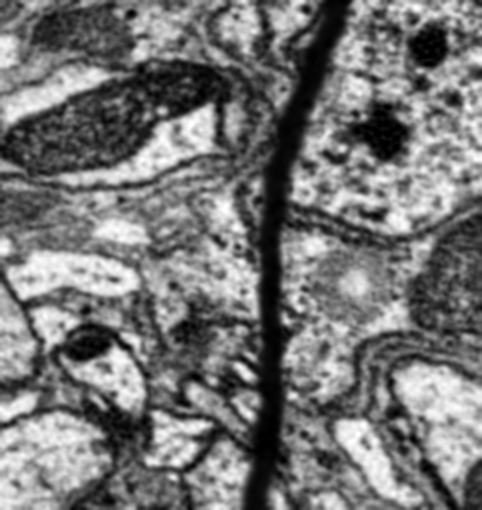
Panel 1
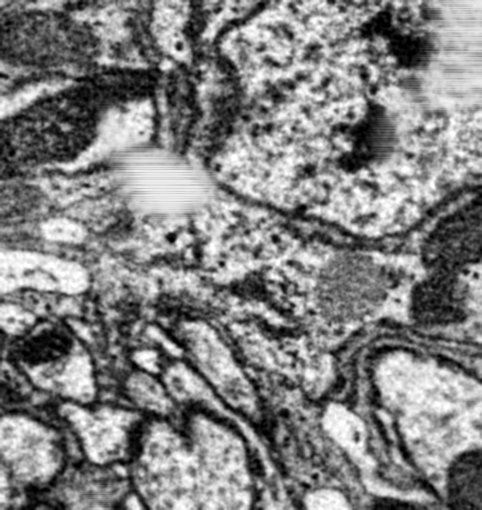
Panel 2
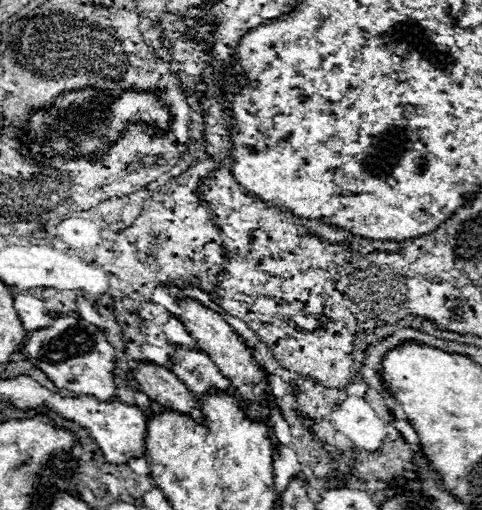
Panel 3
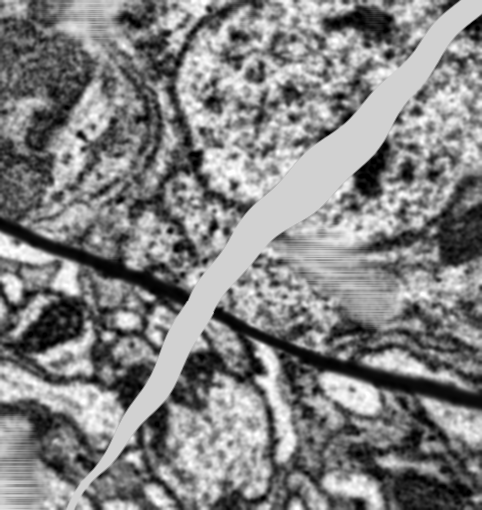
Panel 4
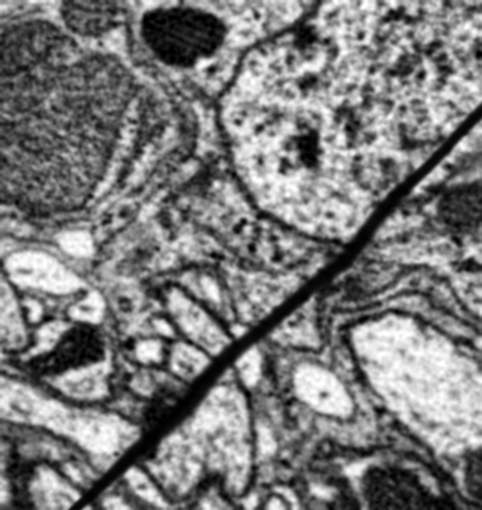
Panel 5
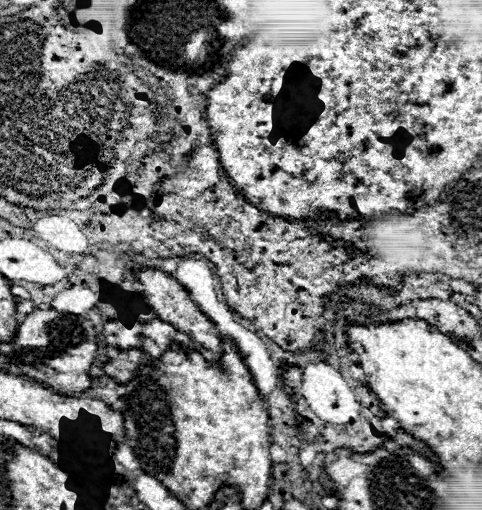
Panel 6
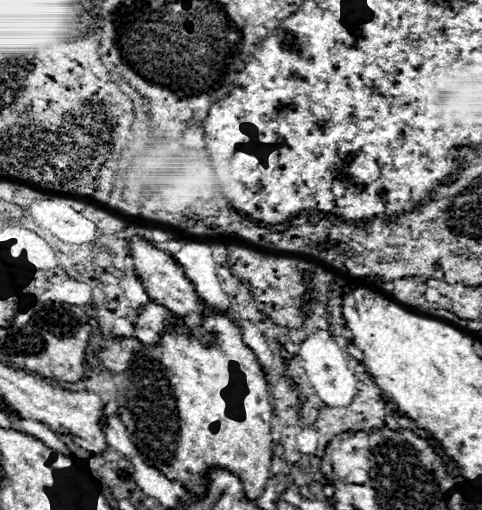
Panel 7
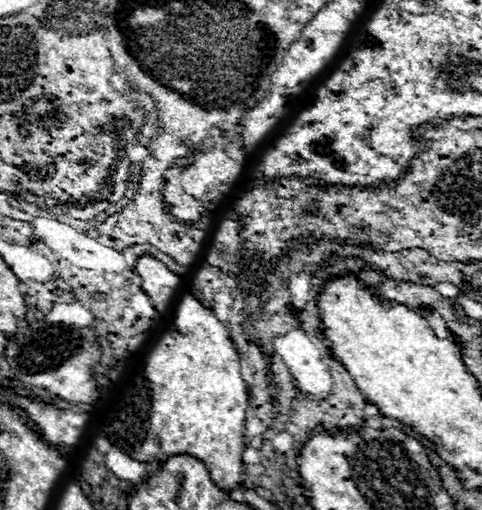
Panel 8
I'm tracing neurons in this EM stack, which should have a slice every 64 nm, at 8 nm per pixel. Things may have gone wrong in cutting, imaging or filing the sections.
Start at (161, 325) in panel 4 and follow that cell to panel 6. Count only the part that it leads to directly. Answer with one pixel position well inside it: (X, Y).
(157, 334)

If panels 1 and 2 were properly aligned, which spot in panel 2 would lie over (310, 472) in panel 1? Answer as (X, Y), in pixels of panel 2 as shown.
(317, 476)

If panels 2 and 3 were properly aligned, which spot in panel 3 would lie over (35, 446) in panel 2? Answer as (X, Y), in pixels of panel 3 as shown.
(58, 445)

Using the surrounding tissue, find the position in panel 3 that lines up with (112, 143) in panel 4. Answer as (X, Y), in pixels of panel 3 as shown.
(147, 143)

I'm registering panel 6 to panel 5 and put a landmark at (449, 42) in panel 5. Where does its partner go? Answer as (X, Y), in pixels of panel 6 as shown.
(438, 32)

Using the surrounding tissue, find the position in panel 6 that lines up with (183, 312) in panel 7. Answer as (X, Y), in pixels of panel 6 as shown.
(180, 321)

